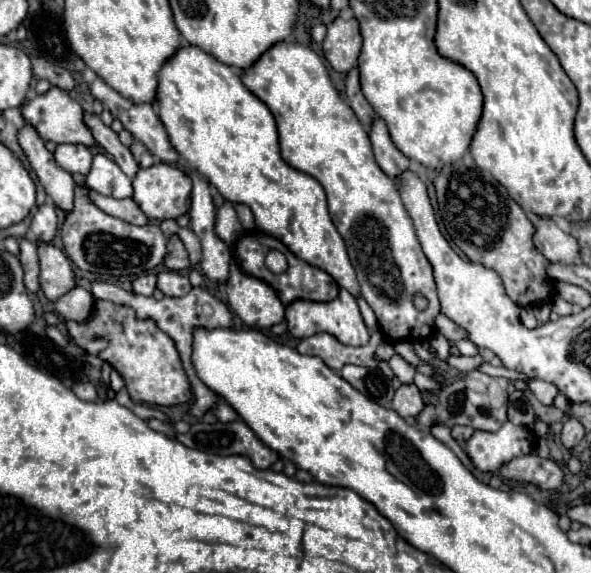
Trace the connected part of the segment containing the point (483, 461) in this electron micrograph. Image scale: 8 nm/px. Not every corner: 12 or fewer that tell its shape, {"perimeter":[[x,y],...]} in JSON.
{"perimeter":[[505,422],[475,432],[465,452],[479,472],[497,472],[533,452],[533,432]]}

